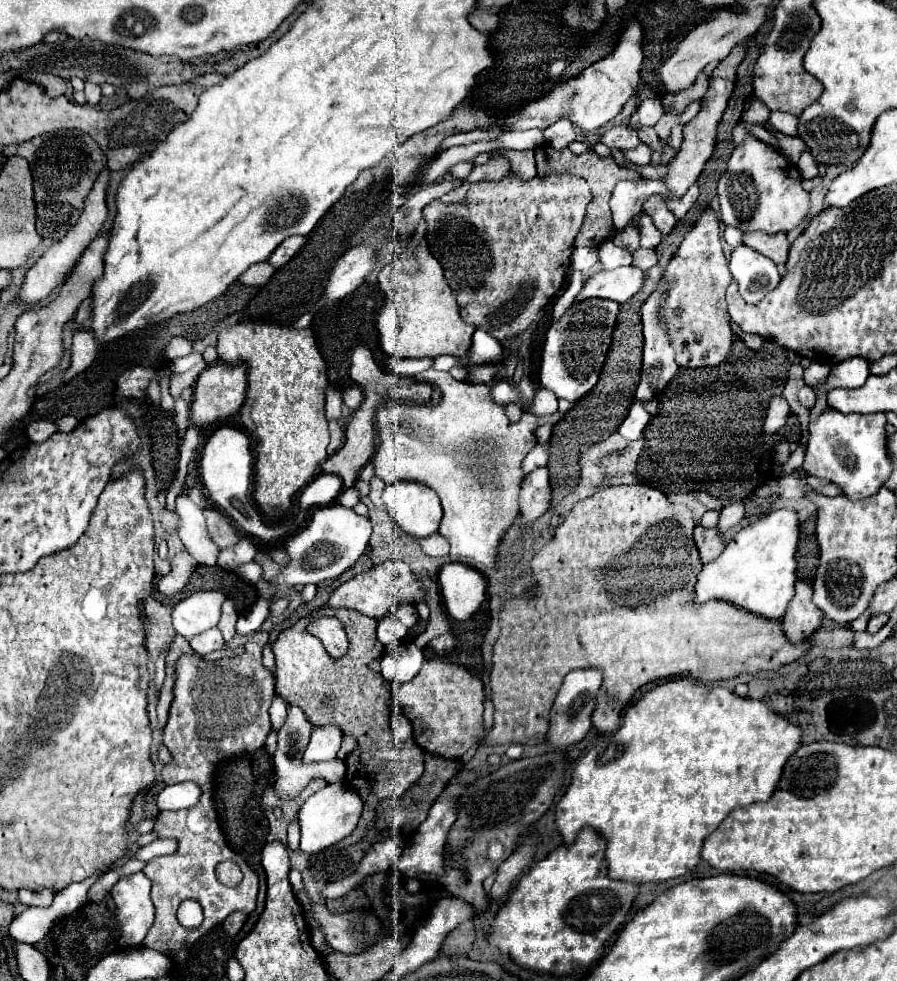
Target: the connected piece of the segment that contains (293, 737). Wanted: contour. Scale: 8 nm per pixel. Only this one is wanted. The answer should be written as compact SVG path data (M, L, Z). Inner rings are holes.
M288 705L286 723L278 731L278 747L274 751L274 767L276 767L276 791L280 793L282 799L298 795L310 783L310 779L314 779L314 777L322 777L330 783L344 783L344 763L338 763L338 773L336 773L336 771L324 771L322 763L304 763L302 761L304 749L308 747L310 735L314 731L314 725L304 715L306 713L300 707Z

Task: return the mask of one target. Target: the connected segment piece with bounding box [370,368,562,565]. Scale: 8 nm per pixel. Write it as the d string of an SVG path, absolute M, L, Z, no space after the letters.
M432 368L418 374L415 378L429 383L433 388L439 388L442 395L437 405L400 405L396 403L380 403L376 409L376 433L380 438L370 465L374 465L374 475L384 483L396 481L420 481L432 487L444 509L444 517L440 523L440 535L450 541L450 555L454 557L470 557L484 565L494 565L494 555L498 543L506 529L518 515L518 491L522 483L522 461L536 445L536 429L542 425L556 425L562 415L522 415L520 421L510 423L502 405L496 405L490 399L488 385L474 383L458 383L450 377L448 371L437 371Z

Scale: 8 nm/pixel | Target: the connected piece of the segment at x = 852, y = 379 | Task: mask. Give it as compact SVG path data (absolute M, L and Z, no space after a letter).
M852 357L832 369L824 389L828 391L834 387L862 387L868 375L868 361L864 361L862 357Z

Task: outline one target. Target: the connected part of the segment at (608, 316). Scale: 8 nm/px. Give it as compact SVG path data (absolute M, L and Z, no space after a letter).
M584 299L576 301L558 321L554 321L546 331L542 349L540 385L552 391L558 399L566 399L570 403L580 401L588 391L592 391L612 341L616 315L618 305L614 301Z

